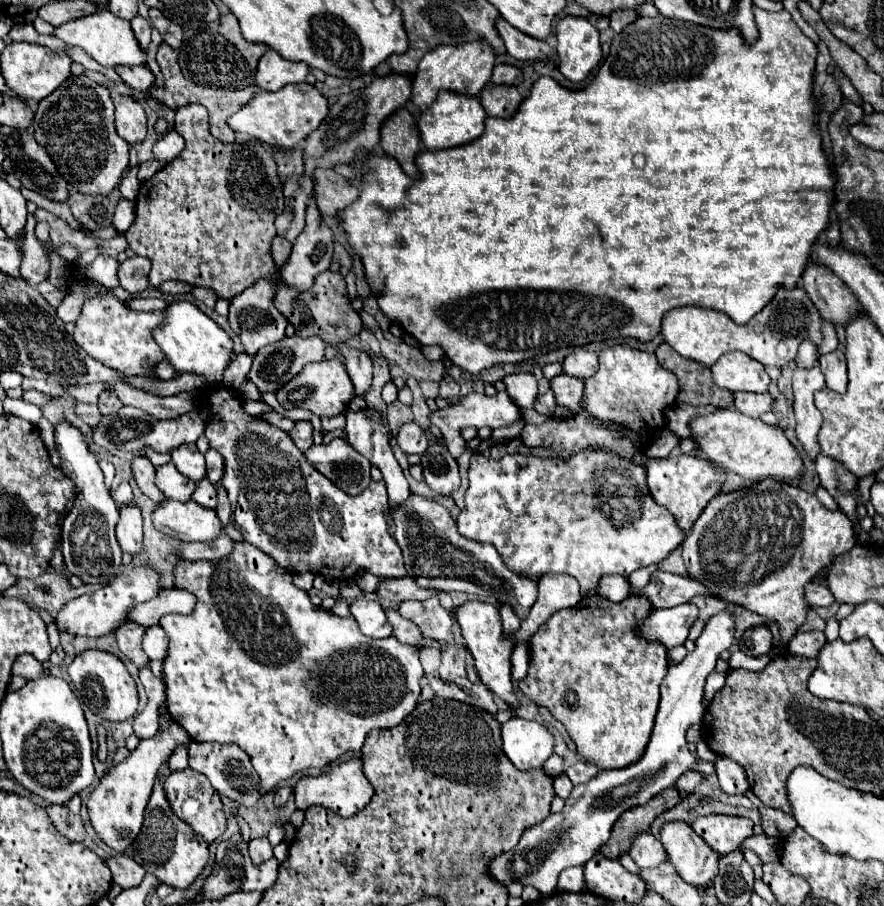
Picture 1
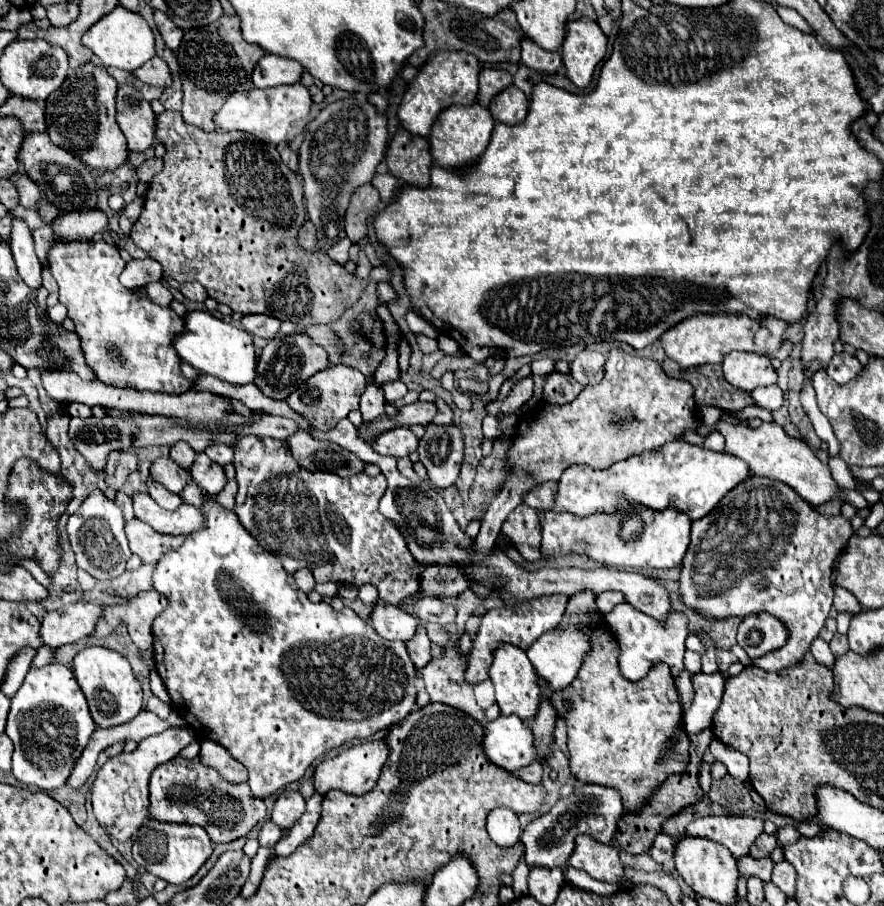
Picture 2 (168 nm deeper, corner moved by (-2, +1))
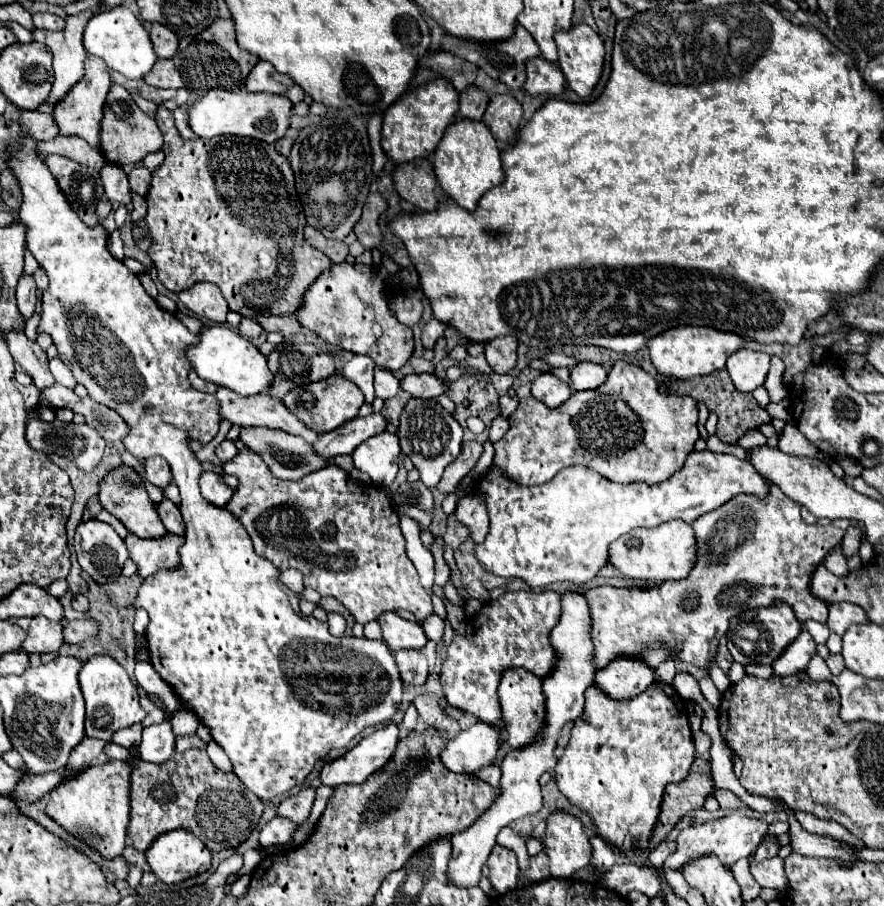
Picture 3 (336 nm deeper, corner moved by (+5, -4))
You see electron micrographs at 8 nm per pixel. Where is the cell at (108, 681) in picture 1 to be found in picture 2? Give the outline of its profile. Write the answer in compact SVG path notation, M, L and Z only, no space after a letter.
M88 646L76 654L72 666L74 666L76 680L88 700L90 714L98 728L110 728L110 726L124 724L142 712L140 682L132 674L128 660L120 652L114 652L102 646Z

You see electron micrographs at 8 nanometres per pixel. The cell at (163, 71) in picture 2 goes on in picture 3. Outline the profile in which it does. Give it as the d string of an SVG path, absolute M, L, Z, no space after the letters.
M157 59L155 67L143 77L143 81L159 89L179 89L185 85L171 59Z

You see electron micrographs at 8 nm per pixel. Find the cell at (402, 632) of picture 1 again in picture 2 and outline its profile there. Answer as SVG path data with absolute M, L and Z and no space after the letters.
M418 626L414 638L406 642L406 650L408 650L410 660L414 662L416 670L422 670L432 660L432 656L430 656L430 640L428 640L422 626Z

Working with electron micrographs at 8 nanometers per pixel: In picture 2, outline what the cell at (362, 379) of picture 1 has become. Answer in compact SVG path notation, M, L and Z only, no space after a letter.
M310 326L300 332L306 334L312 342L316 342L320 346L330 346L330 344L336 344L336 340L338 340L338 336L330 330L330 326Z

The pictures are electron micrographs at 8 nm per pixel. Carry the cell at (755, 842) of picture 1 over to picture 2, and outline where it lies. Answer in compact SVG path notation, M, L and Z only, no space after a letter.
M784 826L776 832L776 838L778 838L780 846L788 846L788 844L794 844L800 838L800 832L794 826Z

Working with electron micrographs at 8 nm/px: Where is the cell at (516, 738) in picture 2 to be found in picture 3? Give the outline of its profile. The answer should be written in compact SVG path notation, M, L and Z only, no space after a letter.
M475 723L467 731L449 739L441 761L453 773L477 773L483 767L495 765L501 749L499 729L487 723Z

